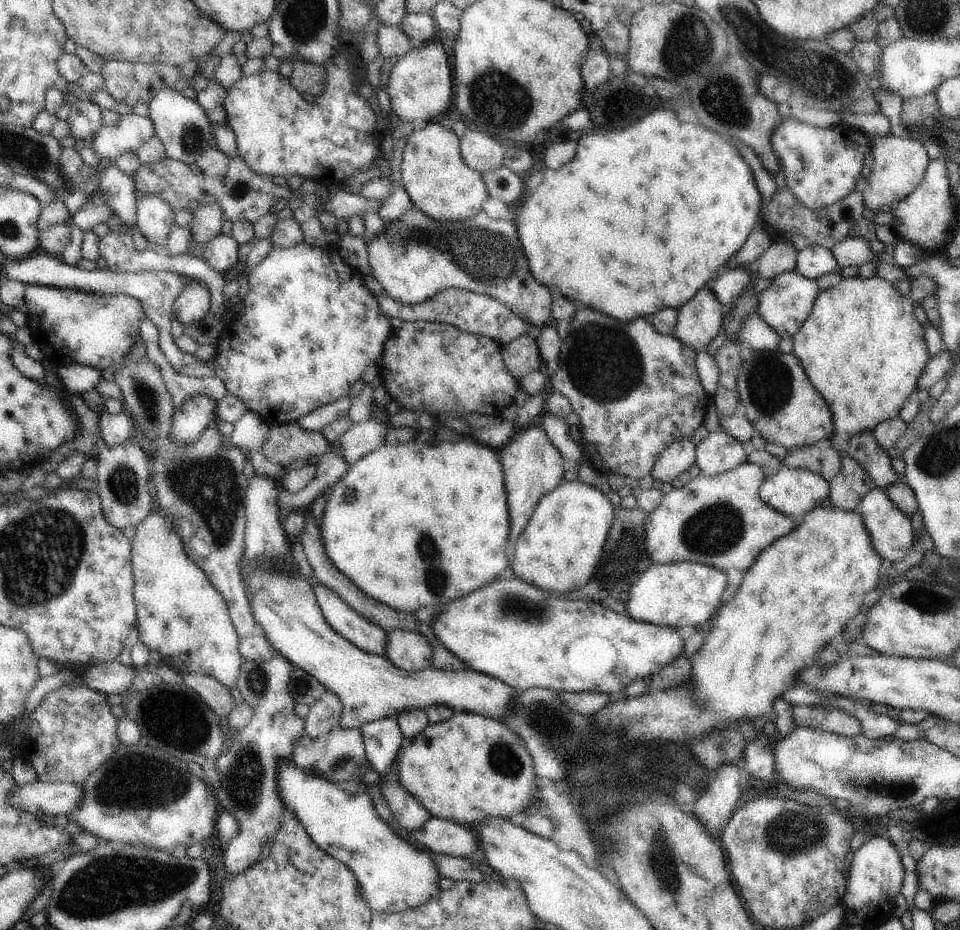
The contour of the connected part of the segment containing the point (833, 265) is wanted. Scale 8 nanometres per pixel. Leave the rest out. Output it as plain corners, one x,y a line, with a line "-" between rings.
820,245
802,249
797,256
795,271
810,280
817,280
838,270
836,257
831,250

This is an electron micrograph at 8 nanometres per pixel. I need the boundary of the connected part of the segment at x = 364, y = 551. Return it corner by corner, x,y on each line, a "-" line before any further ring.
408,442
408,444
400,444
400,446
390,446
390,445
380,445
376,447
376,450
369,452
364,458
361,458
356,464
353,464
350,467
350,470
333,486
333,488
328,493
329,499
327,500
325,509
323,511
322,523
319,528
319,535
321,536
322,544
324,545
324,552
326,556
329,556
329,560
333,562
333,565
342,573
345,574
346,577
349,578
350,581
353,582
354,585
357,586
358,589
364,591
367,597
370,597
374,601
381,602
382,604
388,605
392,607
394,610
398,610
401,613
413,614
415,616
416,612
420,610
421,606
424,608
431,606
443,606
450,604
458,599
466,598
469,594
488,586
492,581
498,578
500,572
504,570
508,566
507,561
507,548
508,544
508,533
510,530
510,519
508,514
508,505
507,505
507,494
504,486
504,475
502,463
498,460
499,454
496,452
492,452
490,448
486,448
486,446
480,446
480,444
476,444
476,442
440,442
440,444
420,444
420,442

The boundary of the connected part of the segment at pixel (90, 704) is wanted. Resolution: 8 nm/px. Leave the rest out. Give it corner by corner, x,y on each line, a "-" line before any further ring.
66,684
49,692
28,717
29,729
26,734
32,750
27,760
34,765
38,781
81,785
97,768
108,762
115,750
122,745
118,737
120,719
112,713
108,697
86,685

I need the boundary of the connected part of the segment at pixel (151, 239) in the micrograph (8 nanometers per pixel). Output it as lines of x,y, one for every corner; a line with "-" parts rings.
144,197
137,204
136,224
154,251
165,250
168,234
175,224
175,214
170,205
160,197

